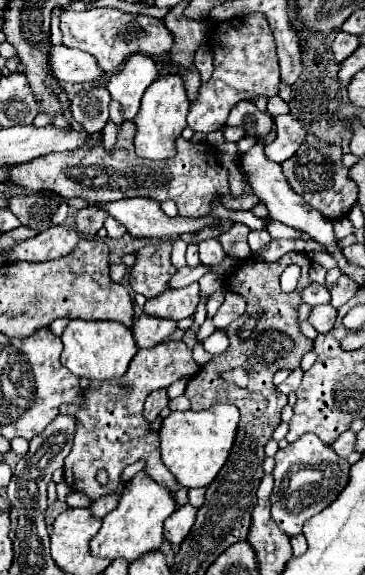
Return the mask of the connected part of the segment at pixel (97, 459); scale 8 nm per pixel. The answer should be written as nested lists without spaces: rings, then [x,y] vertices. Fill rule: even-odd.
[[[169,340],[163,344],[157,344],[155,348],[139,350],[135,358],[129,364],[129,370],[115,382],[99,382],[93,380],[89,390],[85,390],[85,404],[83,406],[73,406],[73,404],[63,404],[61,414],[75,416],[77,426],[75,426],[75,438],[73,438],[73,448],[69,456],[65,458],[65,482],[75,490],[85,494],[91,502],[99,500],[101,496],[107,494],[123,494],[127,482],[121,480],[123,470],[137,462],[145,460],[143,472],[147,472],[157,484],[167,488],[169,492],[179,490],[179,482],[175,476],[163,466],[161,456],[159,456],[159,432],[149,430],[151,424],[143,416],[143,402],[151,390],[167,388],[175,380],[179,380],[183,374],[191,378],[197,372],[197,364],[193,362],[191,350],[179,342],[179,340]],[[105,468],[109,474],[107,484],[97,482],[97,472]]]

